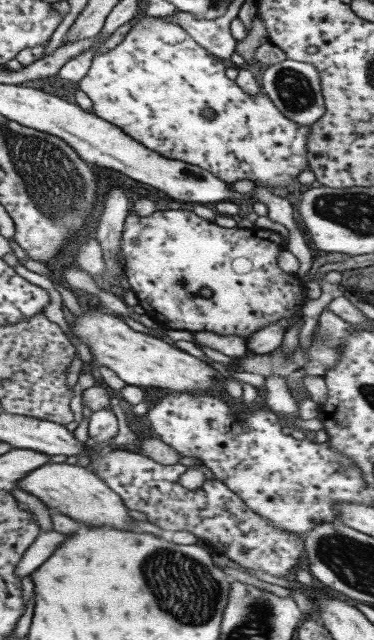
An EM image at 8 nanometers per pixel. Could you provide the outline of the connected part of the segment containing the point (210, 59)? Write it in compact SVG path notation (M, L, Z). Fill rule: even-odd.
M141 17L115 48L93 56L89 72L79 82L79 90L91 98L94 113L99 118L119 127L145 148L165 158L207 169L222 182L250 180L269 189L285 188L303 170L310 168L307 135L311 133L311 126L299 126L287 120L267 94L257 92L251 96L243 92L237 82L226 75L225 64L175 22ZM205 107L215 111L213 120L203 118Z

